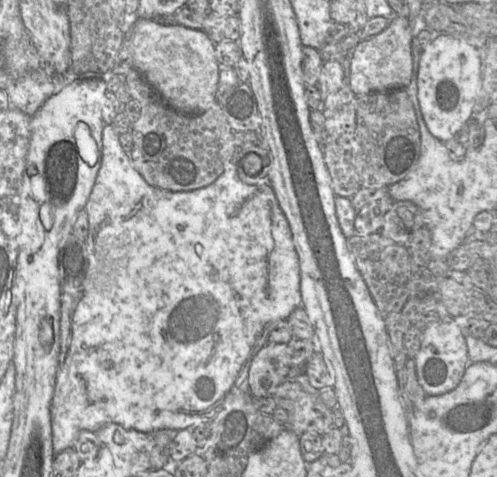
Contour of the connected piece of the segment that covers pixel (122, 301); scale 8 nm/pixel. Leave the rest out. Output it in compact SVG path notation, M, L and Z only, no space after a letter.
M104 124L102 131L102 159L99 171L97 173L95 183L89 195L88 201L85 206L88 222L89 233L86 240L88 249L88 270L83 282L78 286L61 286L61 338L60 338L60 353L58 370L56 375L54 394L51 402L51 429L52 429L52 445L55 454L73 447L76 435L80 430L89 430L96 432L101 427L115 423L127 429L134 429L140 432L150 433L159 429L191 429L195 428L201 423L211 422L216 414L220 411L226 397L234 390L249 391L248 372L251 361L255 354L268 343L268 335L273 326L288 318L288 316L297 308L302 306L302 296L300 291L300 266L299 258L294 247L292 233L289 223L283 213L276 194L270 184L265 182L262 184L248 184L243 182L237 172L237 167L233 160L227 164L224 172L220 177L211 185L187 192L172 192L160 189L149 185L138 173L132 165L129 156L123 151L119 135L116 133L111 125Z

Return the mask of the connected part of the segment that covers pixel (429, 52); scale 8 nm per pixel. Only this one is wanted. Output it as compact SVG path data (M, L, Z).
M431 32L431 40L420 55L417 74L418 103L429 133L441 142L456 137L478 104L480 89L478 49L458 36Z

